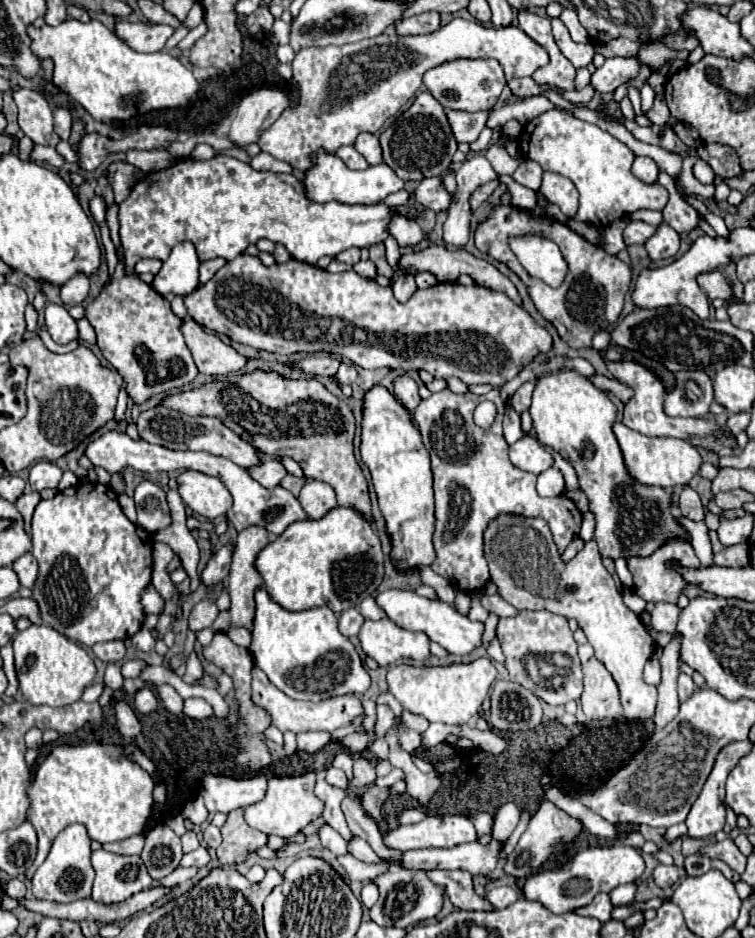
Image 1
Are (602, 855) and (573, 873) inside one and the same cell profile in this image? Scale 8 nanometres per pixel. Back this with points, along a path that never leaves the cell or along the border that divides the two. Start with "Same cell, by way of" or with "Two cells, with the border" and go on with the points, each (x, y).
Same cell, by way of (588, 868)

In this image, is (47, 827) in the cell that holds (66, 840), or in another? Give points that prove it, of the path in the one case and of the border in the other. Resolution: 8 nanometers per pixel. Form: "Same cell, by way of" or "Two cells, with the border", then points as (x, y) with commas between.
Two cells, with the border (29, 883), (34, 877), (36, 870), (44, 863), (54, 838), (66, 826), (75, 823), (83, 824), (88, 831), (91, 841)

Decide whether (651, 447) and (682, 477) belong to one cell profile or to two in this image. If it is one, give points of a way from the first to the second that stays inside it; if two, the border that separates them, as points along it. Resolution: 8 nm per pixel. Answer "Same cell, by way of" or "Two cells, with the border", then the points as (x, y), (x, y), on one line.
Same cell, by way of (671, 461)

